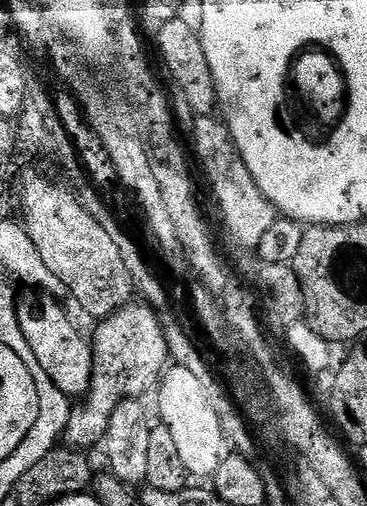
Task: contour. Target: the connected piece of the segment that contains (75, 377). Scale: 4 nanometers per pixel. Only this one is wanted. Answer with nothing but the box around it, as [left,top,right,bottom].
[17,291,93,399]

